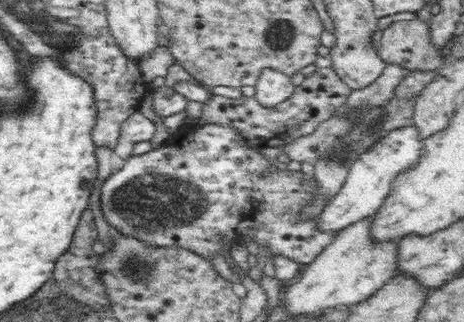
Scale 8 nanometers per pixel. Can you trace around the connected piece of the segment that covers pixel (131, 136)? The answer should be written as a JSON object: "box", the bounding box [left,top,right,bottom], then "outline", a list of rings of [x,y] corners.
{"box":[115,112,157,159],"outline":[[[135,112],[123,123],[121,139],[115,147],[116,153],[122,159],[132,155],[133,146],[139,141],[149,141],[157,133],[157,123],[145,117],[141,112]]]}

